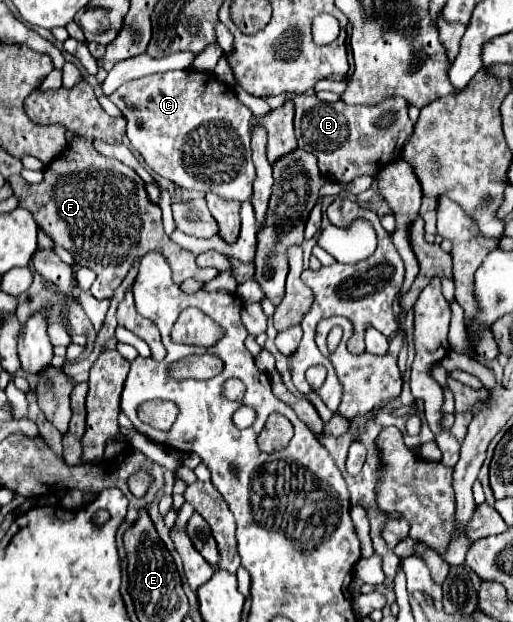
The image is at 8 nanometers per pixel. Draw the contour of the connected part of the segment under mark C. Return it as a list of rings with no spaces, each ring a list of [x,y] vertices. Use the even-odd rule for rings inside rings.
[[[188,69],[144,75],[118,87],[110,101],[126,117],[130,143],[154,173],[184,189],[212,191],[236,201],[250,199],[254,183],[250,149],[252,113],[212,73]]]

